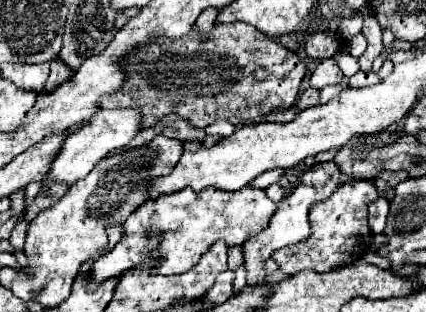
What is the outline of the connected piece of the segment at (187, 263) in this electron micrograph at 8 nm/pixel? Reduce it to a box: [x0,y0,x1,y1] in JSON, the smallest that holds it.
[89,185,277,289]

